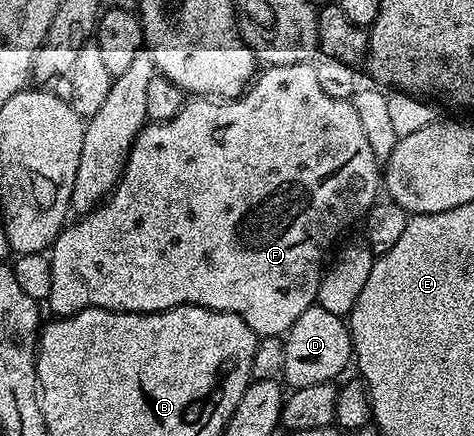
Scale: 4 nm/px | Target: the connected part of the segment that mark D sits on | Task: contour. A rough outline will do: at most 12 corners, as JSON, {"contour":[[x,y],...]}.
{"contour":[[310,306],[284,335],[290,388],[334,382],[352,362],[350,327]]}

